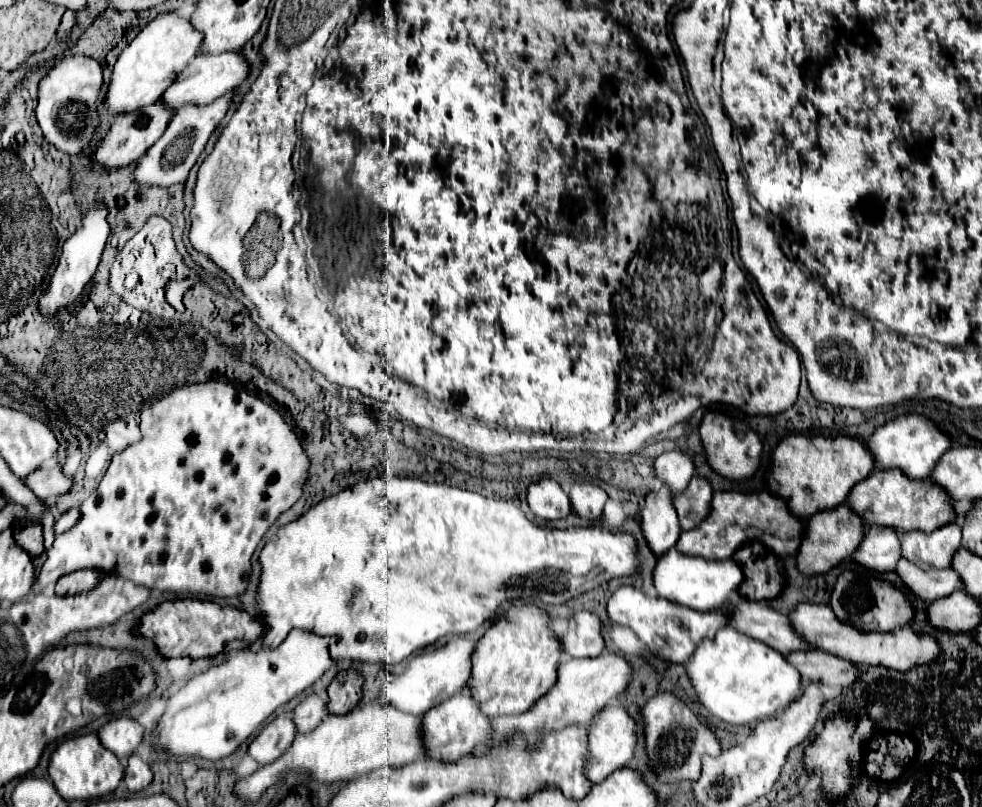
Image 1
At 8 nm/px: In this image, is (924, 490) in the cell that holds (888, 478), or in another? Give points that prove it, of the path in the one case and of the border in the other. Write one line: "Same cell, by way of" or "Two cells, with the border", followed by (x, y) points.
Same cell, by way of (906, 483)

